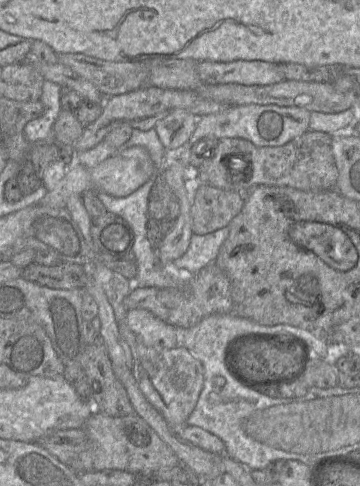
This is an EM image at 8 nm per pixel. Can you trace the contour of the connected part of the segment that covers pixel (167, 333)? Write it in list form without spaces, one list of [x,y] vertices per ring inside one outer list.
[[[129,310],[126,322],[148,347],[171,349],[178,346],[178,329],[158,319],[147,310]]]

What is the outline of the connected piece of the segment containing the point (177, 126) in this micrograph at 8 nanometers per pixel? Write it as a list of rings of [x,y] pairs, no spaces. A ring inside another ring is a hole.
[[[174,110],[154,126],[163,146],[173,155],[180,155],[196,128],[198,117],[185,110]]]

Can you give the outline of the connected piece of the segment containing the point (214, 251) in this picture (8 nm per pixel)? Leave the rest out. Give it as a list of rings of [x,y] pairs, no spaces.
[[[226,226],[204,235],[193,233],[187,251],[172,262],[171,269],[179,274],[193,275],[215,262],[229,231],[229,226]]]

